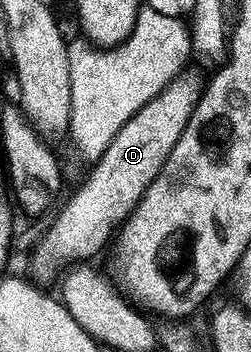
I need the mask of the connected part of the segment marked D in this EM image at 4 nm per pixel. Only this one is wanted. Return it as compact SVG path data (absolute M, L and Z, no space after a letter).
M186 67L175 75L170 82L156 94L150 102L144 103L142 107L119 131L117 131L111 142L108 143L107 149L97 162L92 165L90 174L86 177L86 182L71 195L66 201L66 206L58 213L58 218L51 223L46 229L46 234L39 241L30 263L32 271L31 278L42 287L49 286L49 281L57 282L60 277L58 268L61 265L65 267L73 266L75 263L86 263L94 257L102 248L107 245L115 231L129 217L130 213L138 206L138 200L144 195L144 191L152 183L152 179L160 172L163 163L168 159L172 147L180 139L196 103L201 99L204 92L204 77L201 77L192 67Z

